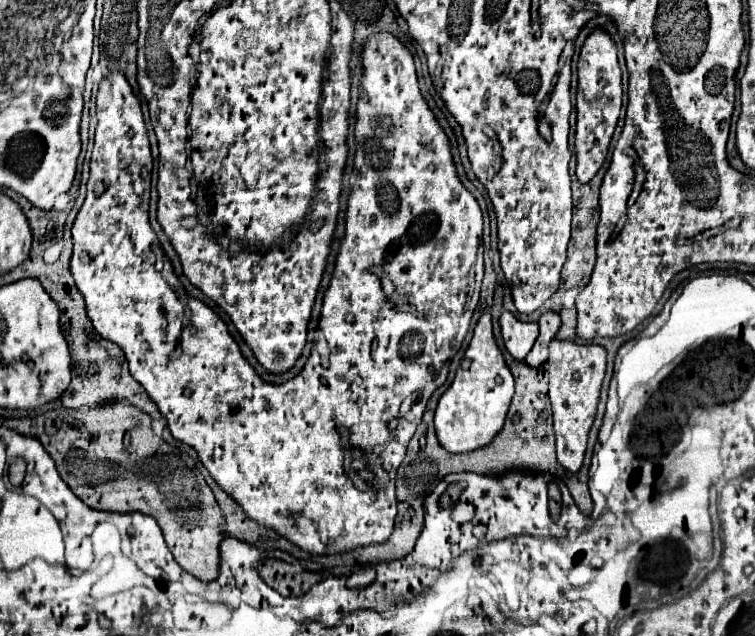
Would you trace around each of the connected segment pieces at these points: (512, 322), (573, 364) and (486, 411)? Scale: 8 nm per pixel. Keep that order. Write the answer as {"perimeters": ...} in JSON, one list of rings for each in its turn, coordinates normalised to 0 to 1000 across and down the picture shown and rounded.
{"perimeters":[[[[665,491],[662,516],[665,516],[665,531],[670,541],[670,550],[678,557],[681,566],[691,569],[713,528],[713,509],[689,506],[681,500],[681,494]]],[[[750,535],[728,538],[728,632],[734,651],[734,679],[736,679],[736,708],[739,726],[752,742],[766,742],[776,711],[776,692],[781,670],[789,654],[789,635],[795,623],[795,607],[803,585],[803,547],[792,541],[763,541]]],[[[638,494],[628,516],[625,538],[615,557],[615,566],[604,582],[599,607],[580,629],[575,670],[583,698],[593,711],[625,711],[646,701],[668,670],[678,619],[681,594],[673,582],[673,572],[668,569],[665,553],[657,544],[649,494]]]]}

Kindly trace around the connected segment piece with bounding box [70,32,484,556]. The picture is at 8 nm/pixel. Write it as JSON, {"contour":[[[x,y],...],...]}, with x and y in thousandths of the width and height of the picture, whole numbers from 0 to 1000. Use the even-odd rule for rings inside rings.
{"contour":[[[501,53],[493,57],[479,82],[479,101],[482,101],[482,123],[479,123],[479,135],[474,142],[474,167],[472,167],[472,245],[469,245],[469,261],[474,270],[474,280],[466,292],[464,311],[461,311],[461,330],[458,330],[458,371],[456,381],[450,387],[448,406],[445,406],[445,421],[437,440],[437,450],[432,456],[429,465],[429,478],[426,478],[426,500],[424,500],[424,516],[421,516],[421,531],[416,535],[413,544],[413,557],[403,575],[403,582],[387,594],[384,601],[374,604],[374,607],[358,607],[352,601],[347,601],[347,594],[336,585],[336,579],[323,566],[315,541],[310,538],[310,531],[302,525],[299,509],[270,478],[262,475],[257,469],[252,469],[244,456],[244,450],[238,447],[238,440],[233,437],[228,415],[223,409],[215,409],[215,415],[209,412],[201,384],[207,384],[207,368],[199,358],[196,349],[196,314],[199,314],[199,270],[201,270],[201,242],[199,242],[199,223],[196,223],[196,211],[193,211],[193,198],[191,198],[191,186],[188,186],[188,170],[183,154],[175,148],[172,132],[167,129],[167,123],[162,119],[162,113],[148,113],[143,123],[135,126],[132,142],[130,142],[130,154],[127,154],[127,167],[130,167],[130,201],[127,201],[125,233],[122,233],[122,248],[119,248],[119,280],[117,280],[117,302],[114,302],[114,314],[98,346],[95,355],[95,381],[98,381],[98,393],[95,393],[95,406],[93,406],[93,428],[101,440],[101,450],[106,456],[106,462],[114,472],[114,494],[122,503],[127,522],[143,535],[156,541],[170,566],[172,575],[172,588],[177,591],[180,601],[185,601],[191,607],[191,613],[196,616],[196,623],[204,629],[204,635],[209,638],[212,651],[220,657],[223,673],[228,679],[228,686],[249,701],[254,701],[262,717],[265,726],[270,730],[270,736],[278,742],[278,748],[289,758],[289,764],[321,799],[323,811],[352,827],[360,830],[366,840],[371,840],[374,846],[384,849],[387,855],[392,855],[397,865],[413,871],[413,874],[434,874],[434,871],[448,871],[448,868],[461,868],[477,858],[490,858],[490,855],[503,855],[511,852],[522,833],[522,814],[525,814],[525,777],[522,777],[522,748],[525,748],[525,736],[530,733],[530,726],[535,723],[538,714],[538,701],[543,695],[543,689],[551,679],[551,670],[559,660],[562,642],[567,626],[572,623],[572,616],[577,610],[583,610],[591,601],[593,591],[593,575],[599,560],[609,550],[612,535],[623,516],[623,503],[628,494],[628,484],[633,478],[636,469],[636,443],[641,434],[641,412],[638,412],[638,330],[630,318],[630,311],[615,296],[615,289],[607,280],[601,252],[599,252],[599,239],[596,239],[596,220],[588,211],[588,204],[583,201],[577,182],[572,179],[572,173],[567,170],[564,157],[556,148],[554,138],[554,126],[551,126],[551,110],[548,110],[548,94],[546,85],[532,72],[530,63],[525,63],[519,53]],[[442,440],[498,440],[493,450],[495,462],[474,462],[474,469],[482,472],[461,472],[461,465],[466,469],[466,450],[464,447],[445,447],[445,475],[442,475]],[[535,629],[546,629],[546,642],[532,654],[532,670],[517,682],[511,676],[511,667],[527,654],[527,645],[532,638]],[[448,670],[458,670],[466,679],[466,692],[472,682],[472,698],[474,692],[485,689],[485,679],[511,679],[509,689],[501,695],[509,701],[506,714],[503,714],[503,726],[506,736],[514,739],[517,748],[517,761],[509,770],[501,770],[495,752],[490,755],[487,748],[482,748],[490,761],[493,770],[474,770],[464,748],[458,745],[456,736],[456,708],[450,708],[453,701],[453,686]]]}

